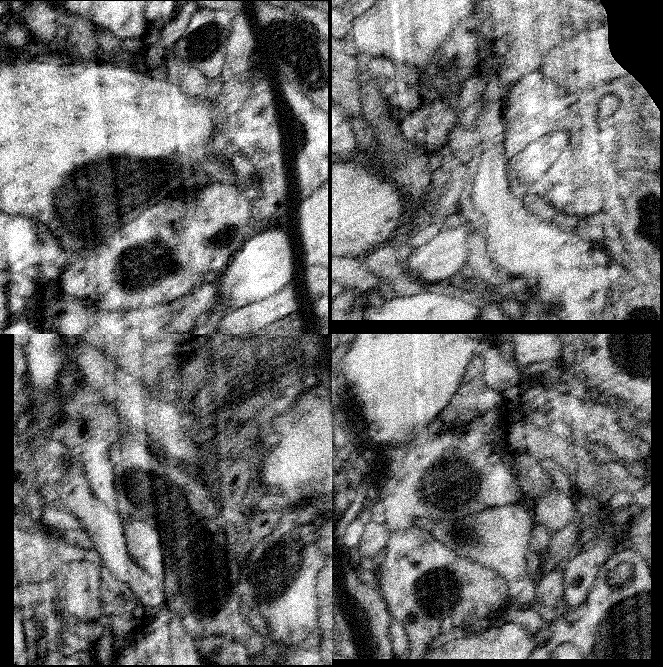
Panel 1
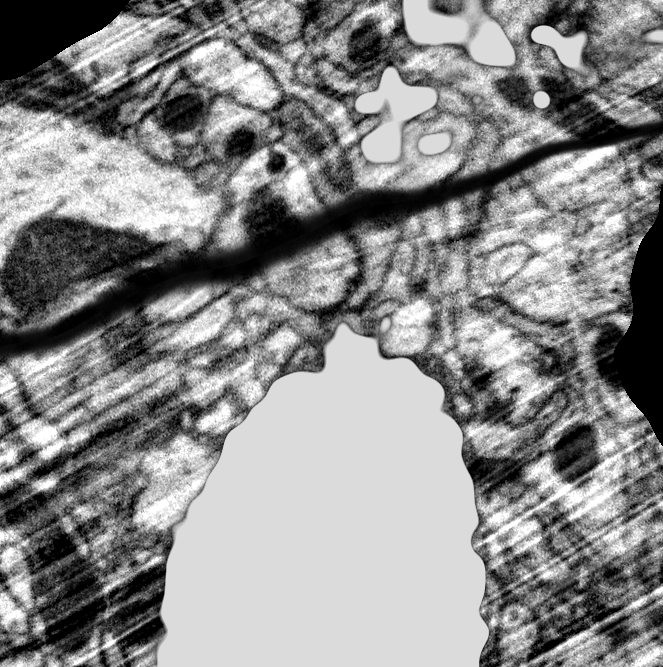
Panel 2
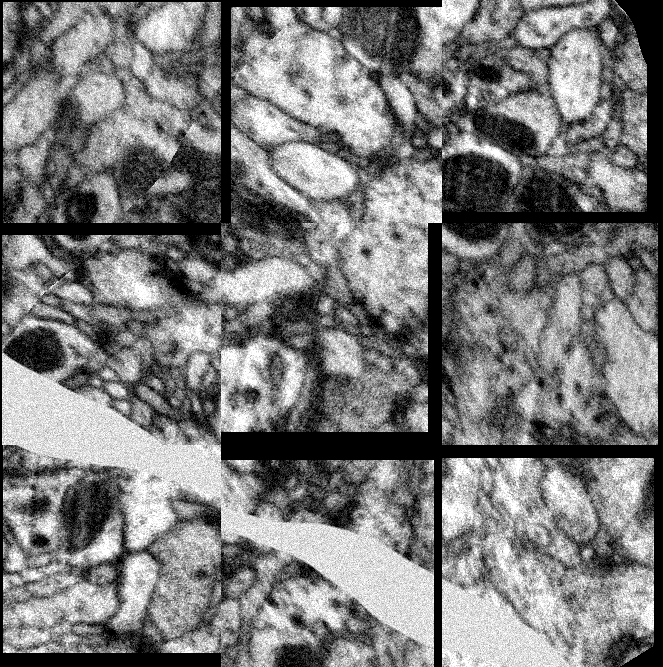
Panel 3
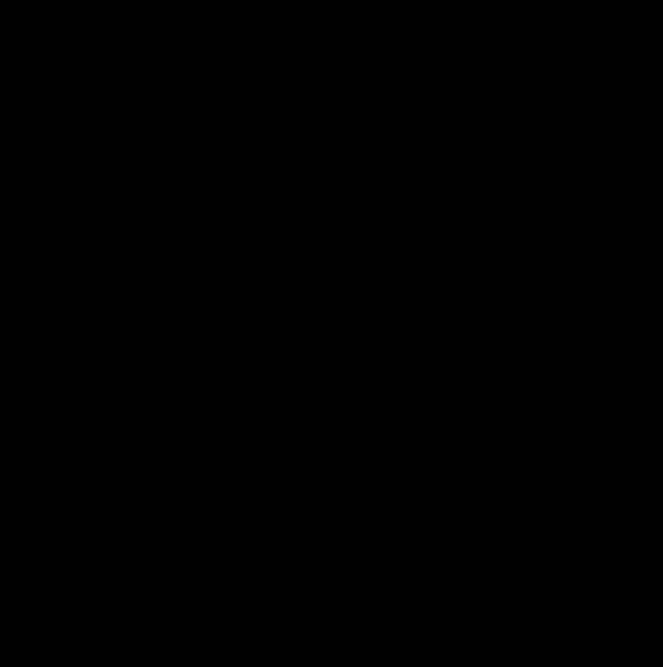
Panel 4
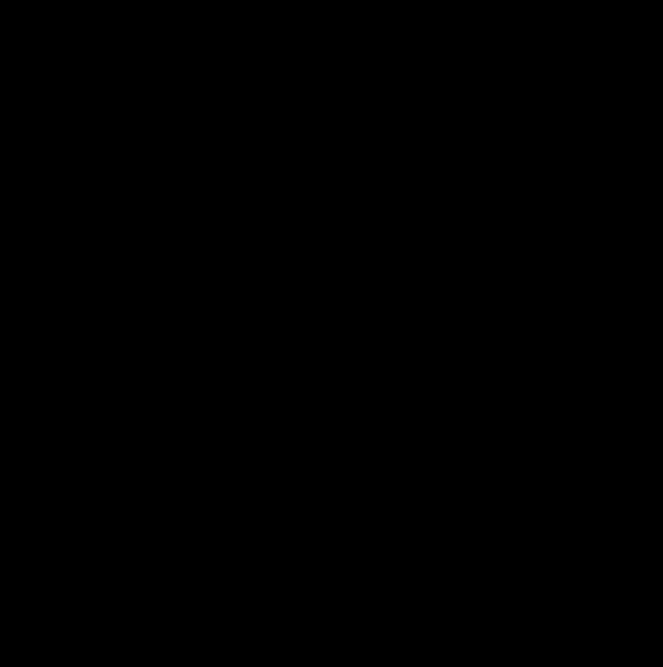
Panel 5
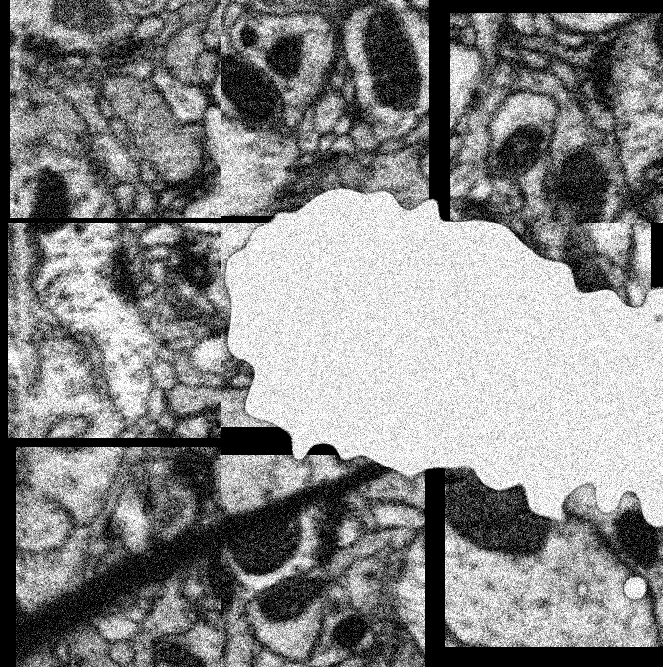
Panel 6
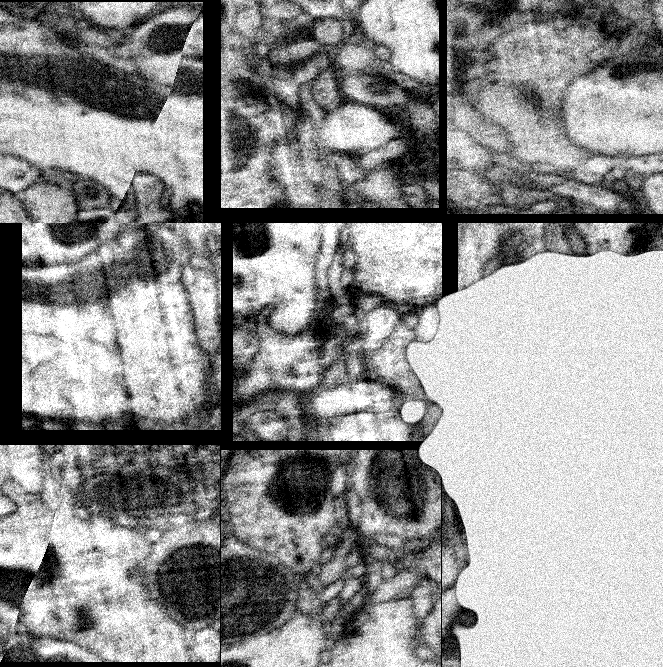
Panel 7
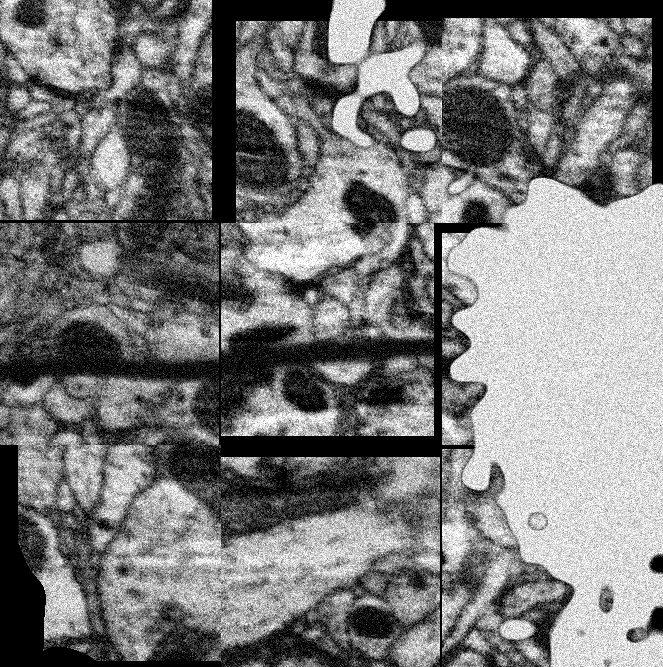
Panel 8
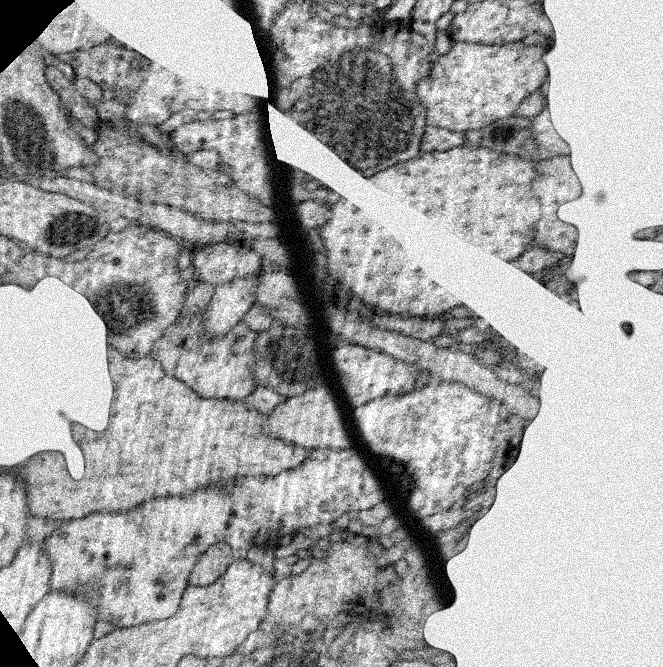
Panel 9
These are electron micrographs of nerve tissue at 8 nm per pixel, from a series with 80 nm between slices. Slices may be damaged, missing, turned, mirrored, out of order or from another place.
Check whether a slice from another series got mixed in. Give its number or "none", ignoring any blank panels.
9

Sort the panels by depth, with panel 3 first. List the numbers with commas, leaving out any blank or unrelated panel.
3, 6, 1, 2, 8, 7

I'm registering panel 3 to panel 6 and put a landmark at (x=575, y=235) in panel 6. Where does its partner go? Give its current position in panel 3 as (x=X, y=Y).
(x=43, y=155)

